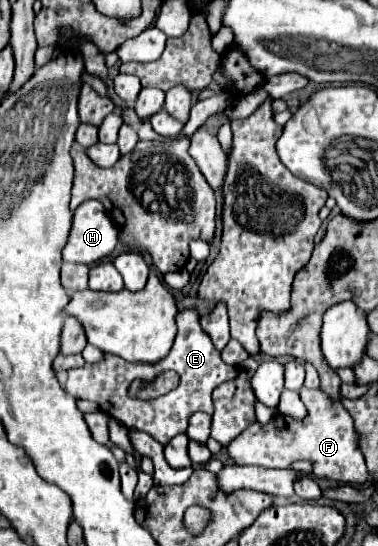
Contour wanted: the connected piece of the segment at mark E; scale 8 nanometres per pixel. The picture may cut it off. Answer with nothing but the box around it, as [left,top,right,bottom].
[65,309,237,445]

